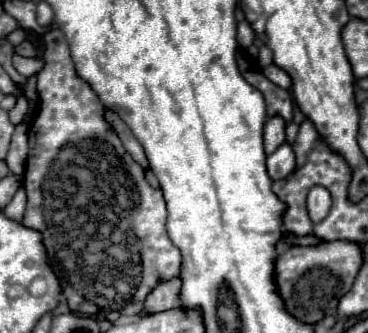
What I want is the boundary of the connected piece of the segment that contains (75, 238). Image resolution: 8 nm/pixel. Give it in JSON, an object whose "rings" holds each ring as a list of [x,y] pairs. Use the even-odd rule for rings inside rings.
{"rings":[[[53,29],[43,39],[45,67],[37,75],[41,111],[29,131],[31,157],[27,159],[23,177],[23,187],[27,191],[23,225],[43,233],[49,263],[63,285],[63,295],[73,313],[101,313],[103,317],[141,313],[145,297],[155,289],[161,277],[179,277],[181,253],[165,231],[165,199],[161,191],[149,187],[143,175],[143,167],[125,153],[121,139],[105,121],[105,105],[97,99],[87,81],[75,73],[65,35]],[[89,245],[93,245],[95,253],[89,253]]]}

